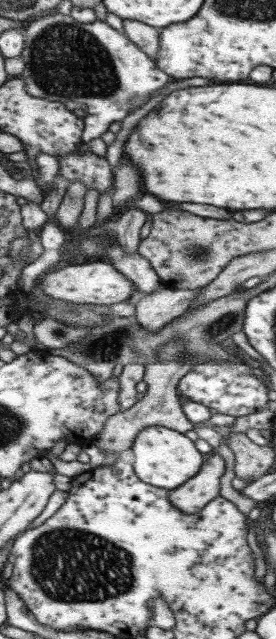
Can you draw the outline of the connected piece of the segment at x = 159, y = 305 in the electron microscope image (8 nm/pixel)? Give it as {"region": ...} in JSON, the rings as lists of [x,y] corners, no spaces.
{"region":[[[163,284],[155,288],[155,292],[138,297],[134,313],[136,322],[147,333],[159,333],[174,319],[184,315],[203,289],[179,290]]]}

